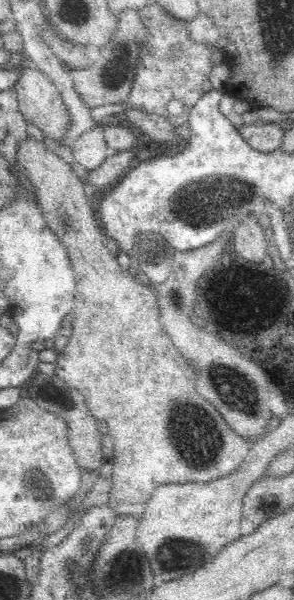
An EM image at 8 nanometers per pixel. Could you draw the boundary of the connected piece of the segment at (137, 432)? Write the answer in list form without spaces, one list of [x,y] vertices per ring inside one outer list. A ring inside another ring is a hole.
[[[27,136],[23,142],[18,145],[18,152],[16,153],[16,161],[20,165],[20,169],[27,176],[30,177],[29,181],[32,183],[38,206],[42,214],[47,218],[48,226],[55,230],[57,237],[61,240],[61,244],[67,248],[69,260],[71,260],[71,267],[75,275],[75,307],[71,311],[73,320],[71,329],[73,329],[71,337],[68,337],[68,344],[65,349],[59,353],[58,358],[55,360],[54,366],[57,375],[68,385],[78,389],[84,396],[87,402],[87,407],[93,417],[99,421],[103,419],[107,423],[108,434],[114,440],[113,456],[115,457],[115,465],[110,471],[112,487],[110,493],[110,500],[108,506],[117,515],[127,515],[137,517],[139,521],[143,519],[146,511],[146,503],[149,501],[152,493],[159,487],[159,485],[169,485],[169,483],[199,483],[199,481],[214,481],[223,477],[227,477],[234,473],[243,464],[247,453],[251,449],[250,443],[241,437],[234,429],[227,425],[225,418],[213,407],[209,405],[203,397],[197,397],[195,391],[195,383],[193,383],[193,371],[187,365],[187,361],[181,357],[181,353],[177,351],[177,347],[171,343],[169,335],[165,333],[165,329],[159,323],[159,303],[155,299],[157,295],[147,286],[131,277],[128,271],[123,271],[121,266],[118,265],[114,252],[109,250],[105,244],[108,238],[101,230],[101,222],[99,216],[93,211],[92,198],[87,198],[83,192],[83,180],[79,179],[77,174],[71,168],[71,165],[63,160],[60,156],[53,154],[51,150],[45,147],[41,140],[35,140],[33,136]]]

